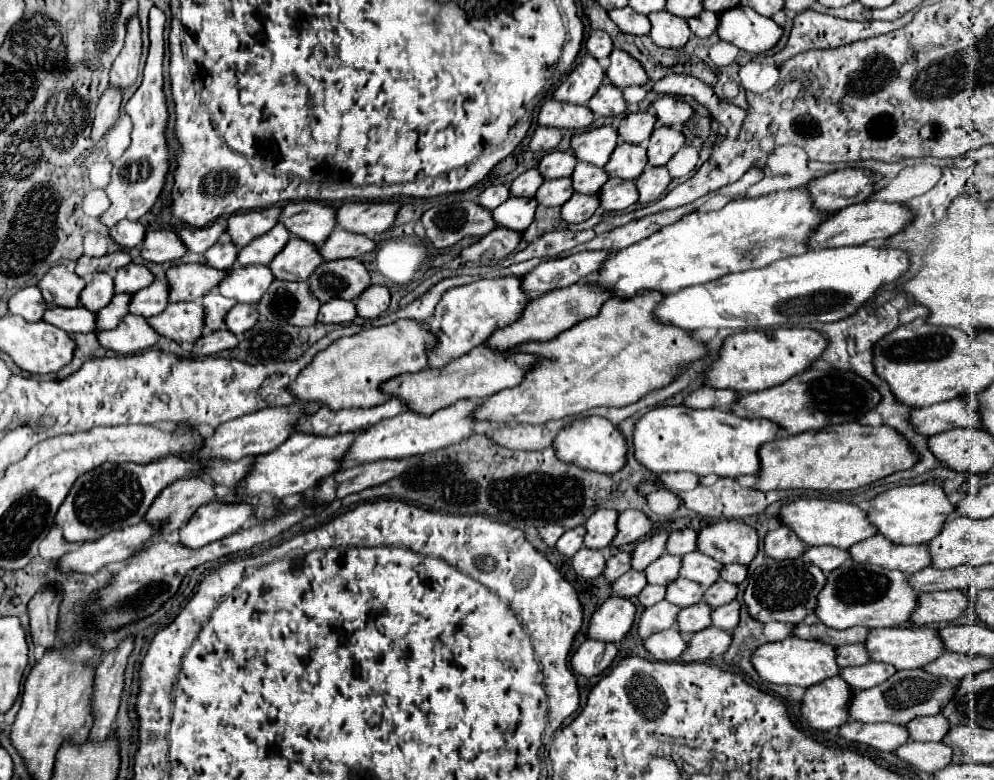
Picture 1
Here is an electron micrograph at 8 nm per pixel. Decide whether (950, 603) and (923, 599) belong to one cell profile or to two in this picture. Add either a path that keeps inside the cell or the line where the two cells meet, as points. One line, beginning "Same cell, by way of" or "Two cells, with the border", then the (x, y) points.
Same cell, by way of (945, 606)

